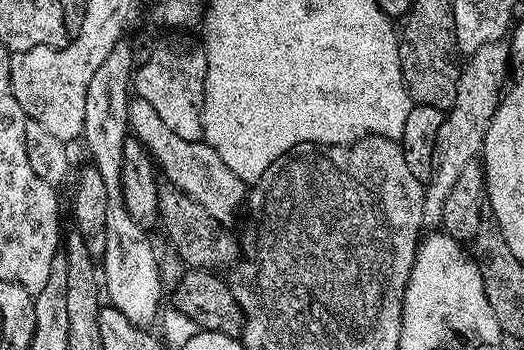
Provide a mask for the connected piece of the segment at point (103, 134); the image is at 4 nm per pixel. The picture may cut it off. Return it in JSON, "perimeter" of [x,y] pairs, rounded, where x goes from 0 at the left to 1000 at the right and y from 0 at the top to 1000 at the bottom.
{"perimeter":[[[231,114],[212,157],[181,203],[166,249],[166,294],[158,314],[158,374],[155,391],[170,423],[168,457],[197,500],[204,534],[204,706],[189,737],[189,769],[197,783],[197,837],[206,869],[218,871],[252,929],[284,934],[302,914],[307,871],[307,760],[303,731],[284,691],[286,669],[250,614],[235,580],[231,503],[235,500],[235,409],[248,389],[246,294],[250,234],[258,194],[254,134],[244,114]]]}

